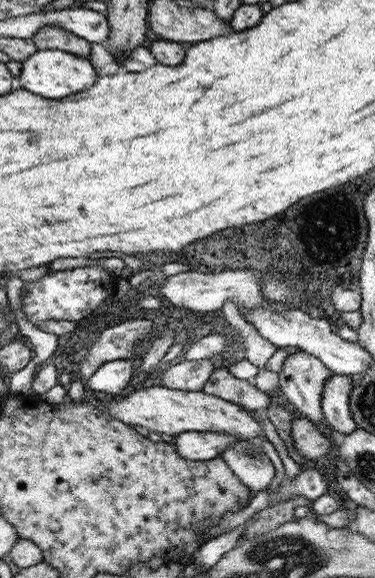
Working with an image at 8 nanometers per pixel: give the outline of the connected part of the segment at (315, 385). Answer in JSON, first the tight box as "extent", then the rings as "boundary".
{"extent":[278,351,337,437],"boundary":[[[289,351],[287,353],[287,359],[284,360],[282,370],[279,372],[280,385],[278,390],[284,394],[288,401],[296,408],[297,416],[300,418],[306,418],[308,422],[316,424],[316,426],[329,437],[337,436],[336,433],[332,433],[332,429],[328,427],[326,420],[324,419],[322,412],[322,394],[324,392],[324,386],[328,382],[328,378],[333,375],[333,372],[313,354],[306,351]]]}

